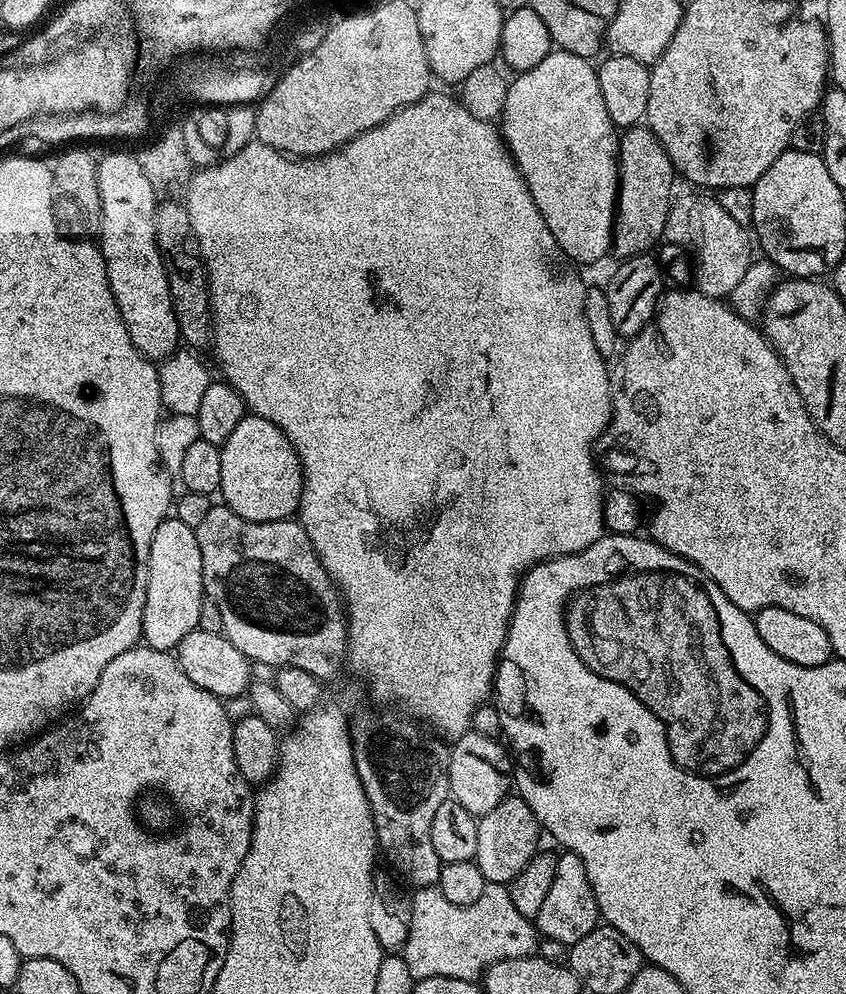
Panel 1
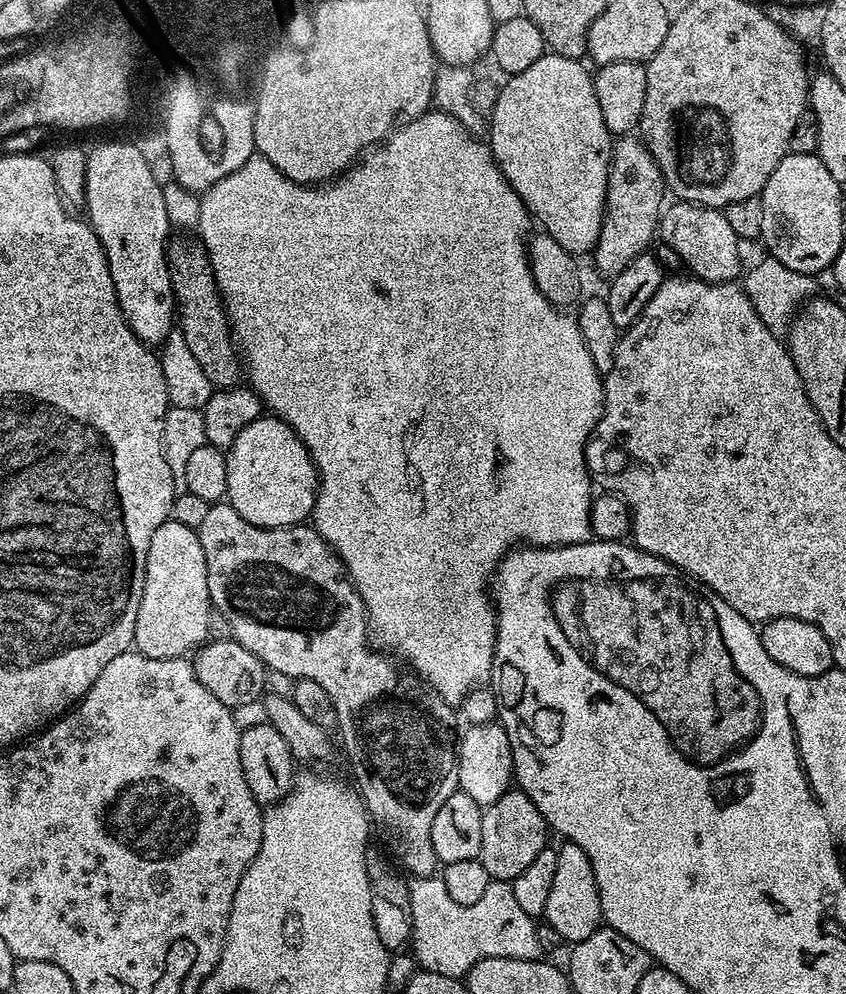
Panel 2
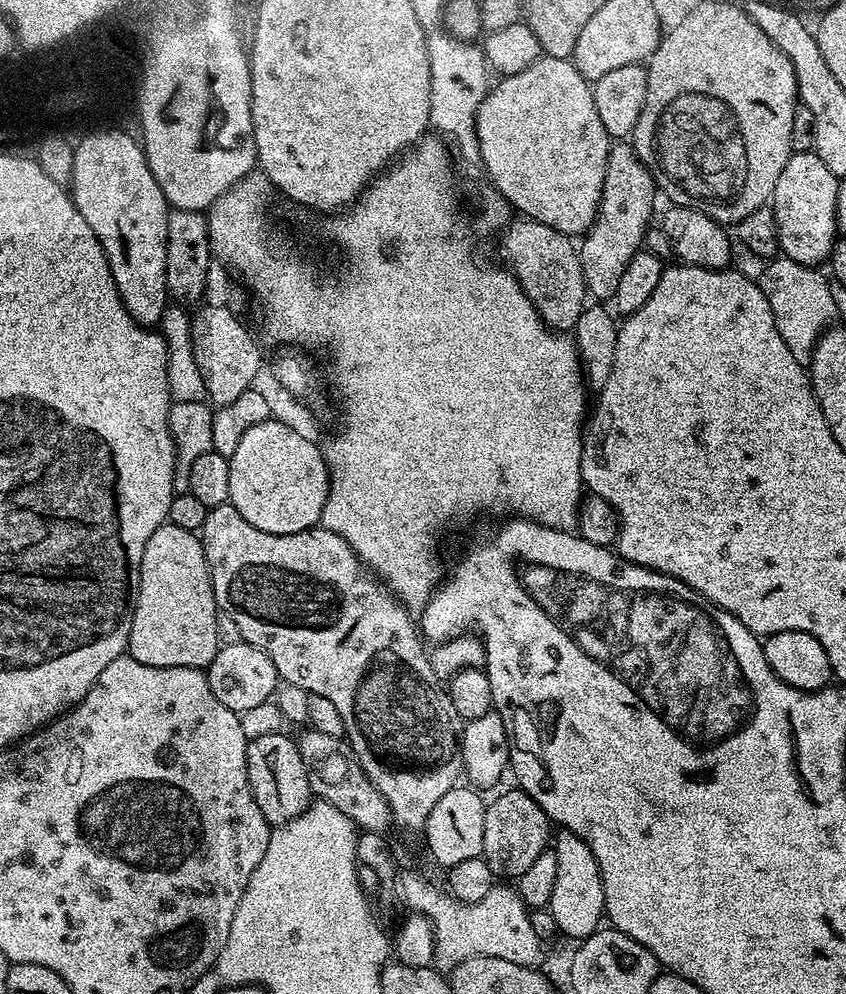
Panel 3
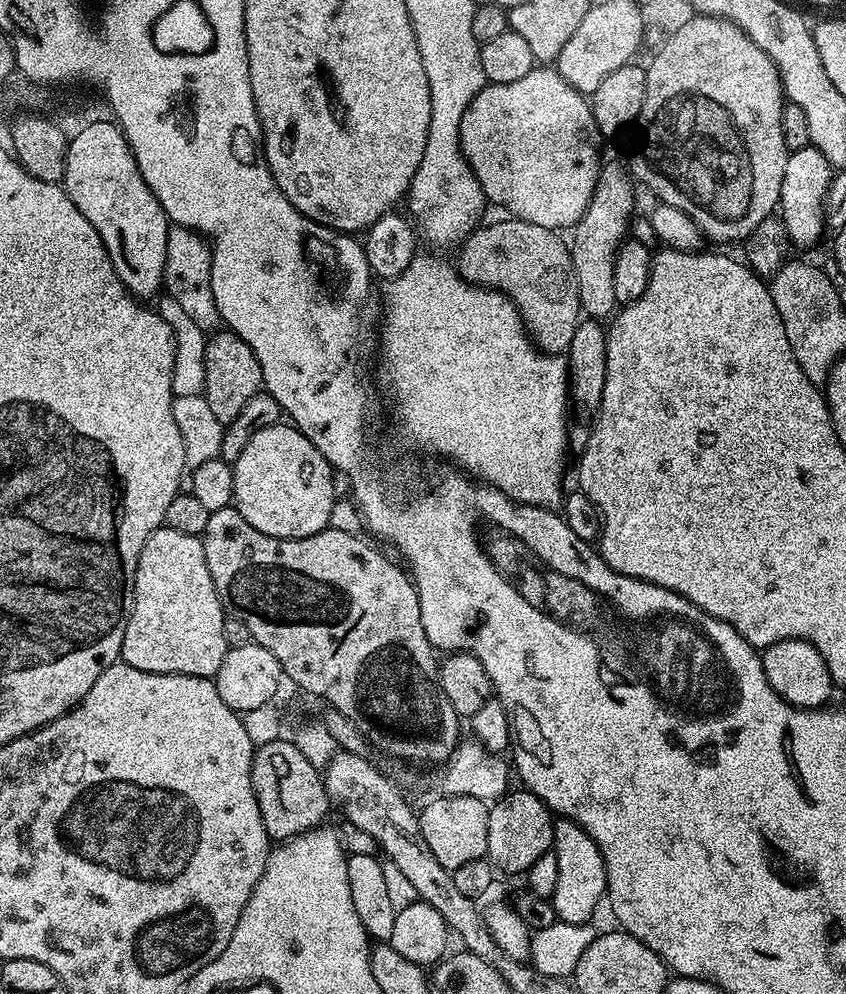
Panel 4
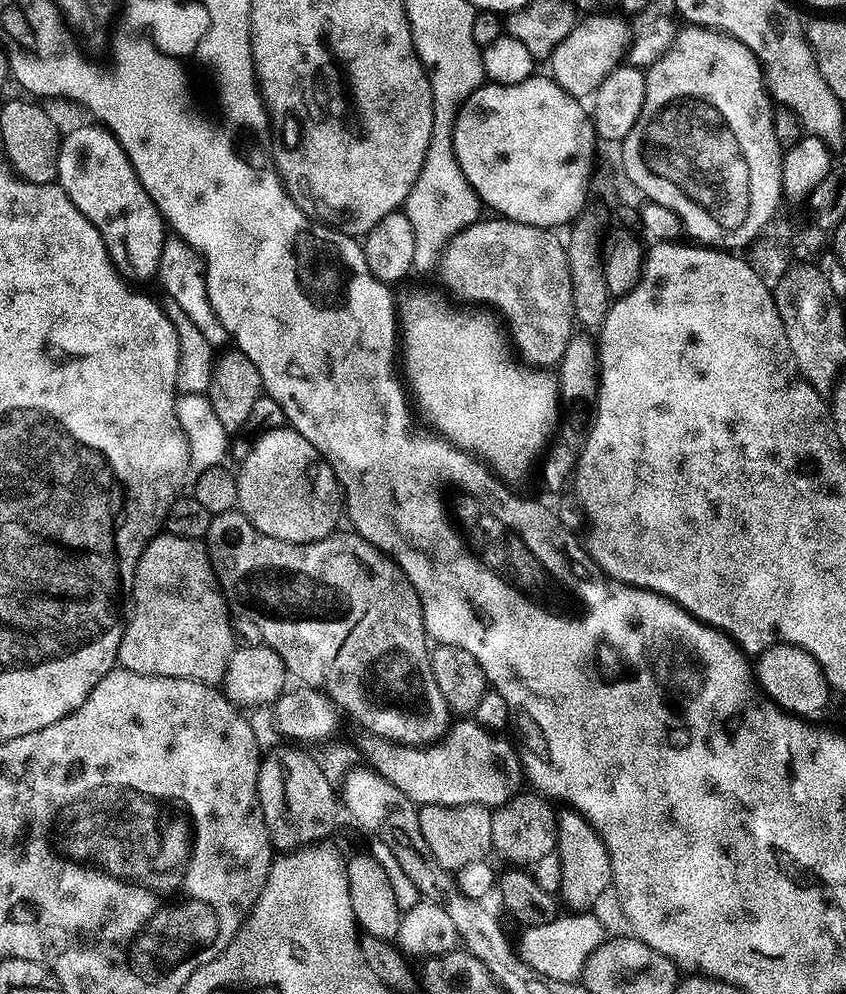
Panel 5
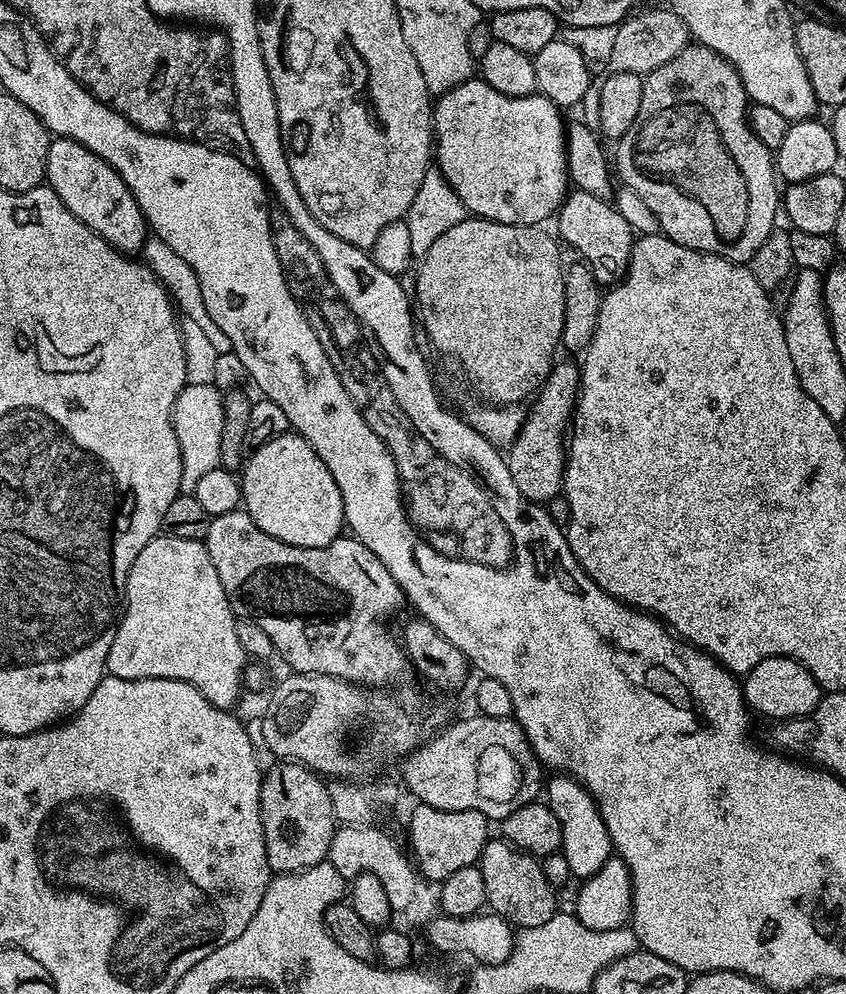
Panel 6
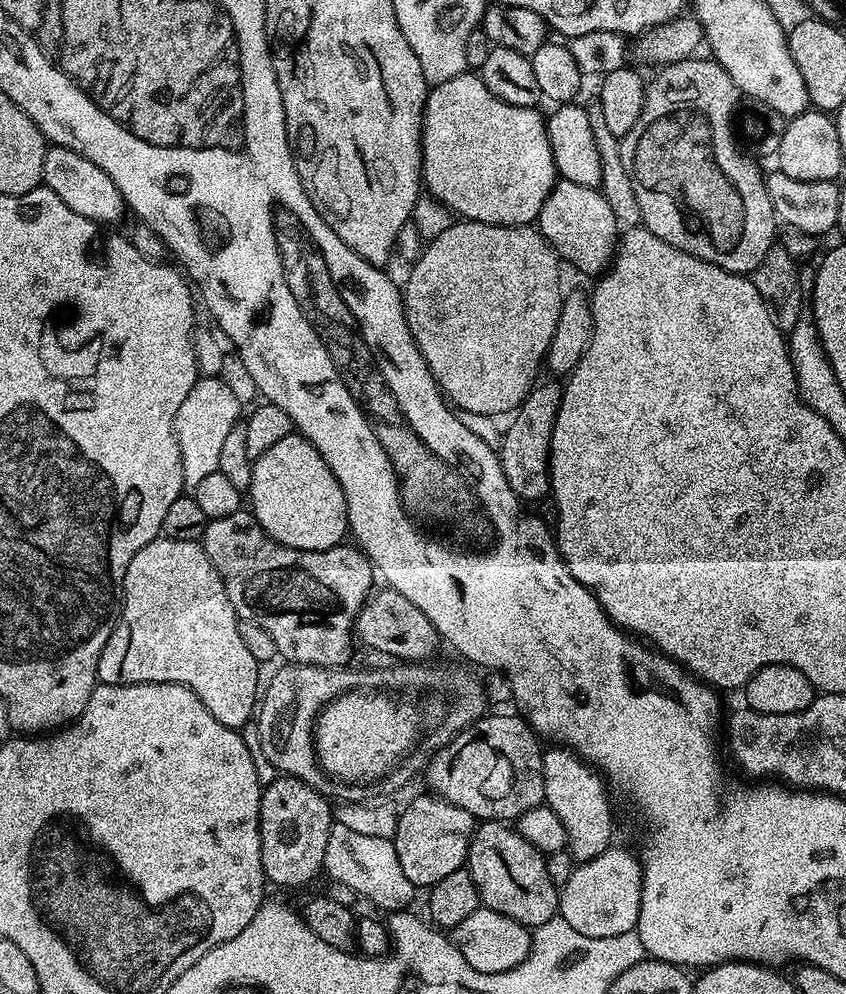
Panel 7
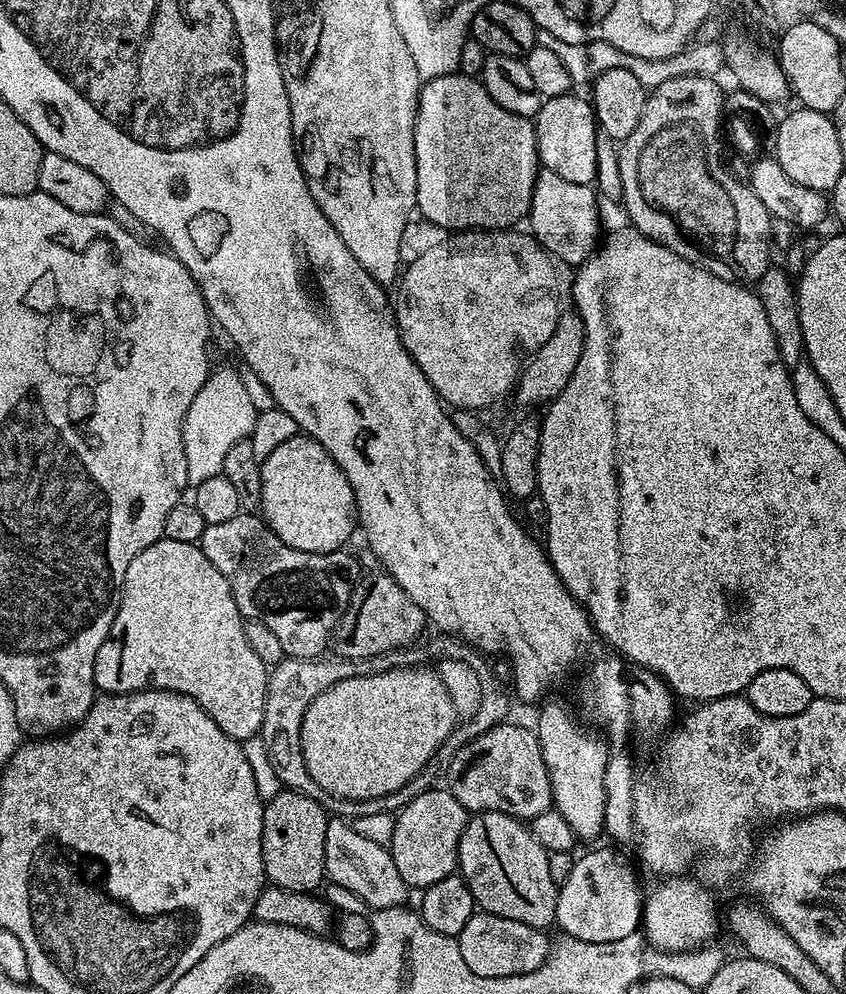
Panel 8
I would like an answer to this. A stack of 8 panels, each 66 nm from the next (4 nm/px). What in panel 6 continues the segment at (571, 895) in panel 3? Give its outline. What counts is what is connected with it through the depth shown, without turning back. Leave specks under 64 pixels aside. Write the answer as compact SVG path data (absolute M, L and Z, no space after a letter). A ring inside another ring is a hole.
M556 774L546 784L546 803L550 810L554 810L554 818L562 826L562 842L560 851L570 865L573 877L583 882L598 874L606 861L613 859L614 849L612 839L606 830L606 822L602 822L602 814L598 810L595 798L584 788L575 776Z

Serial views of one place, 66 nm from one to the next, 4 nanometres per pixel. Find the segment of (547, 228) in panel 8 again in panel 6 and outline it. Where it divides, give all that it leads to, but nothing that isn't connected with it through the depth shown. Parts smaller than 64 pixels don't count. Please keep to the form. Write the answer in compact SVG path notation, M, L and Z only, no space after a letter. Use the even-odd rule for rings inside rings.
M569 191L554 217L555 231L565 245L577 252L579 259L588 265L597 284L615 286L628 274L628 263L632 257L634 231L616 208L615 203L594 198L594 194Z

